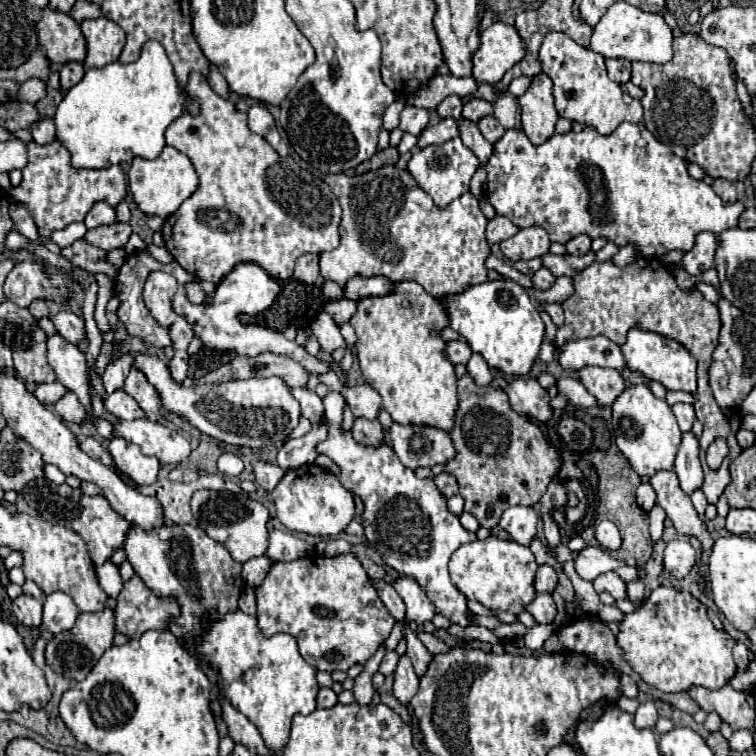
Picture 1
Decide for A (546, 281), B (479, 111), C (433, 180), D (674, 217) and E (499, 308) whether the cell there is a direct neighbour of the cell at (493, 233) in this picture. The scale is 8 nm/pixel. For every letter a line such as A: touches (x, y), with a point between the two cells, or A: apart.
A: apart
B: apart
C: apart
D: touches (509, 219)
E: apart

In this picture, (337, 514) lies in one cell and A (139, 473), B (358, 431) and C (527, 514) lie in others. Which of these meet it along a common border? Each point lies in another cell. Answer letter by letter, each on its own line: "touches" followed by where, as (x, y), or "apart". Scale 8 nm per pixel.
A: apart
B: apart
C: apart

